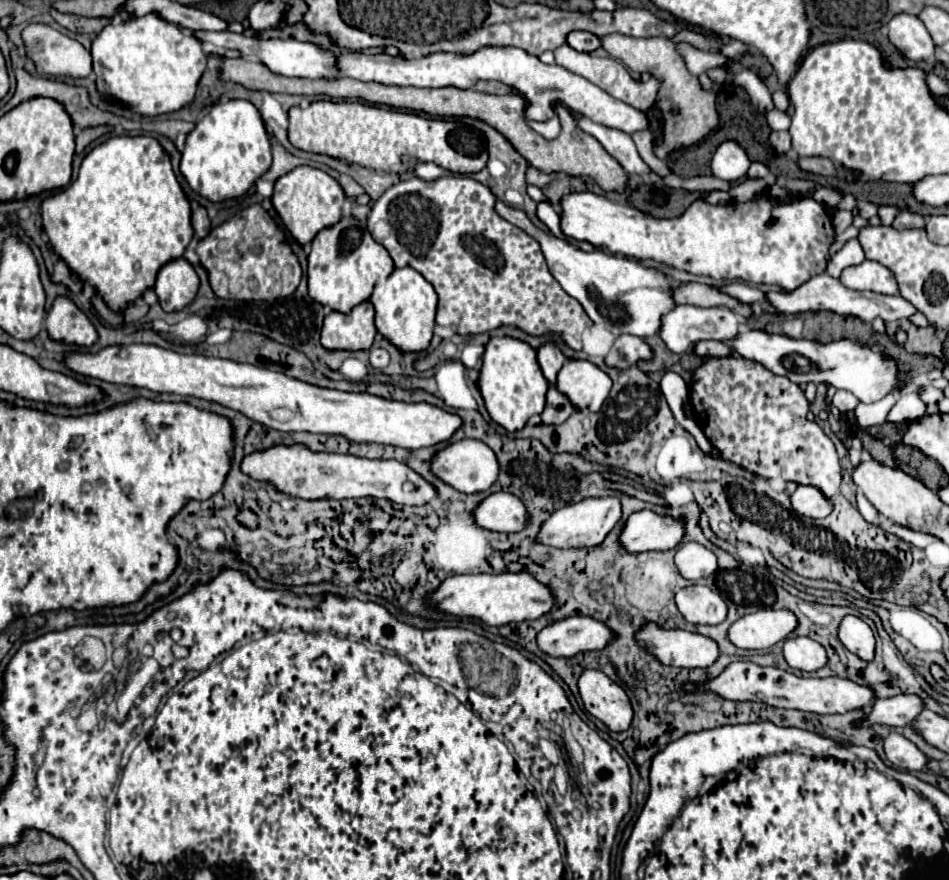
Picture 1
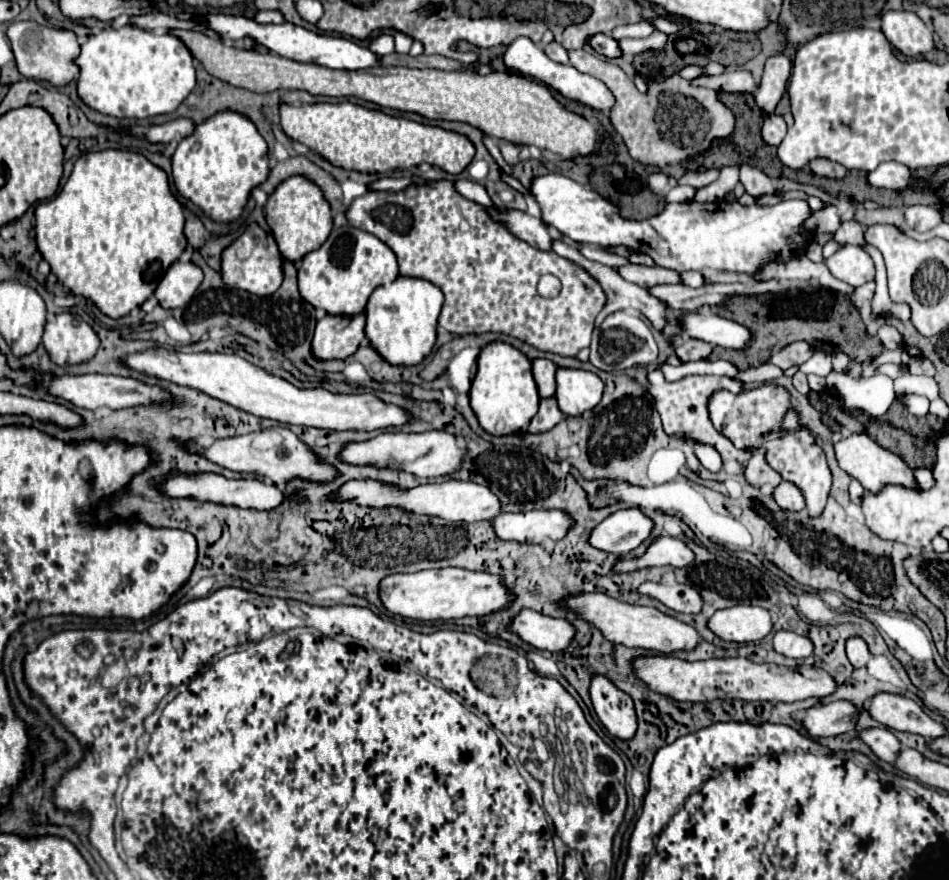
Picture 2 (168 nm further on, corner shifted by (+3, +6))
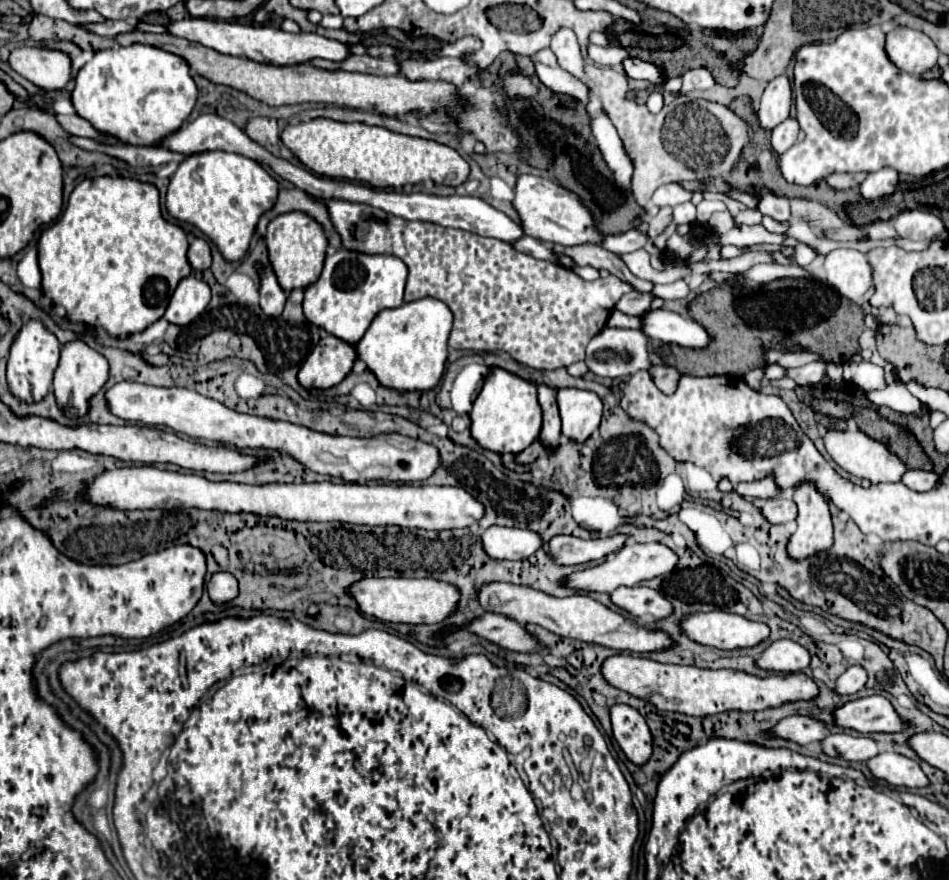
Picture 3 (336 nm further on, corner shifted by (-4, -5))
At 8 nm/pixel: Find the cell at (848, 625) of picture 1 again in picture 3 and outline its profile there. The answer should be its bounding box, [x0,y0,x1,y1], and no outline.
[836,665,868,695]

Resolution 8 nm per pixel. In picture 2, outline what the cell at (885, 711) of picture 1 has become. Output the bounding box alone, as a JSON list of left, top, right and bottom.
[801,702,857,736]

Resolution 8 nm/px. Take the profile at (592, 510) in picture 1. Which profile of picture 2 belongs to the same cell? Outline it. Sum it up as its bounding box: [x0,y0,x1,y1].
[491,510,571,544]

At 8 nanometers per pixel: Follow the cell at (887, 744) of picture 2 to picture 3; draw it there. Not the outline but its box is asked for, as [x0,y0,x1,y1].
[822,733,878,761]

